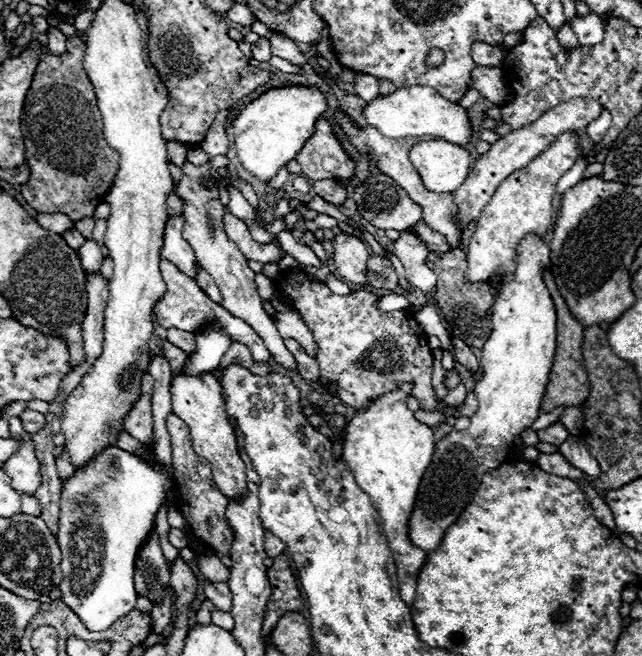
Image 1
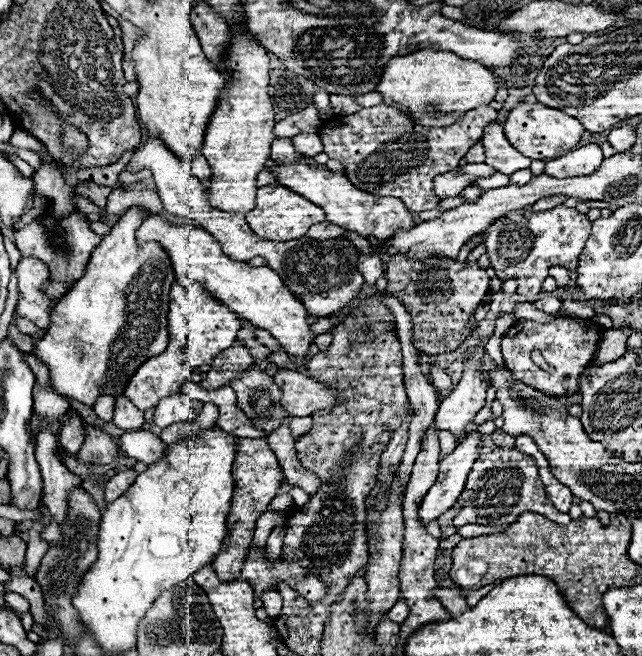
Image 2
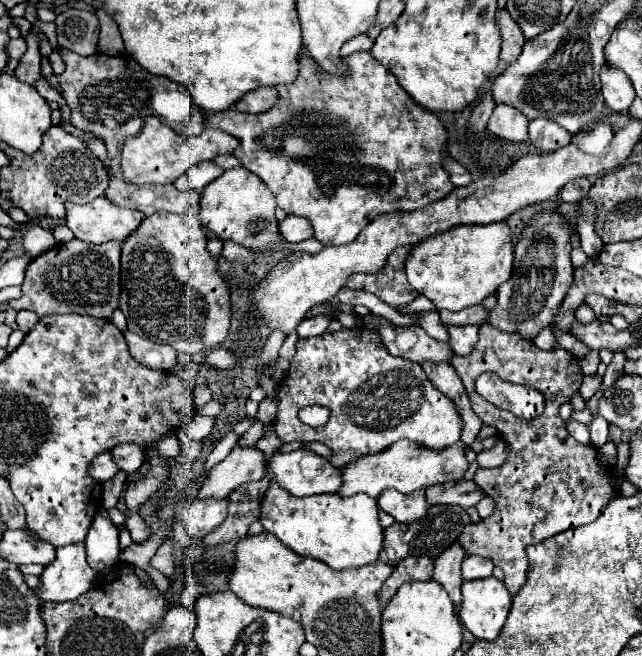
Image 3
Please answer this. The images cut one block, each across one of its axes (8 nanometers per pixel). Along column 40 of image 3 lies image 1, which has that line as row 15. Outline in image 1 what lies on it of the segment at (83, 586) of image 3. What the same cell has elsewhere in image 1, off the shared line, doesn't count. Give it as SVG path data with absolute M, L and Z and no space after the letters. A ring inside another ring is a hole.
M590 12L586 16L576 14L568 24L574 30L574 34L578 36L582 46L594 46L604 40L604 22L594 12Z

